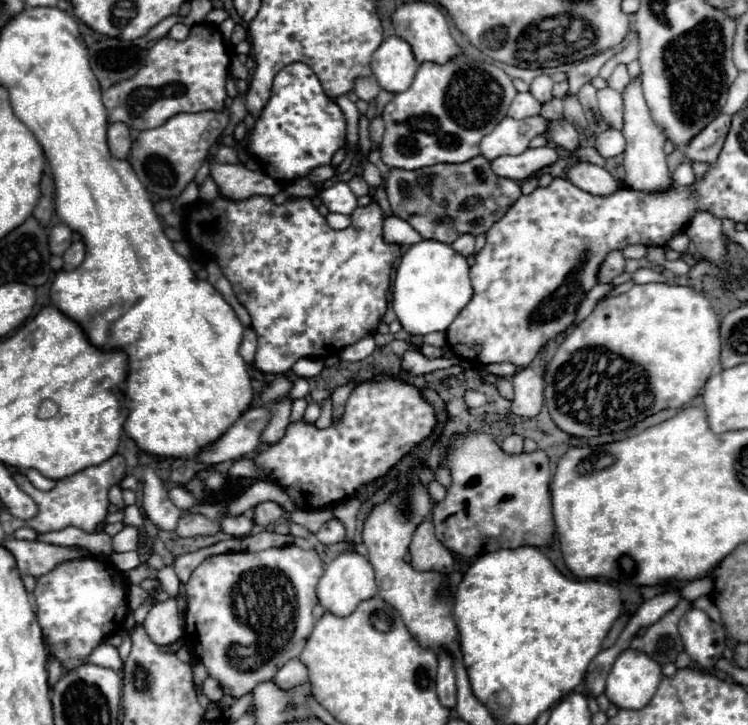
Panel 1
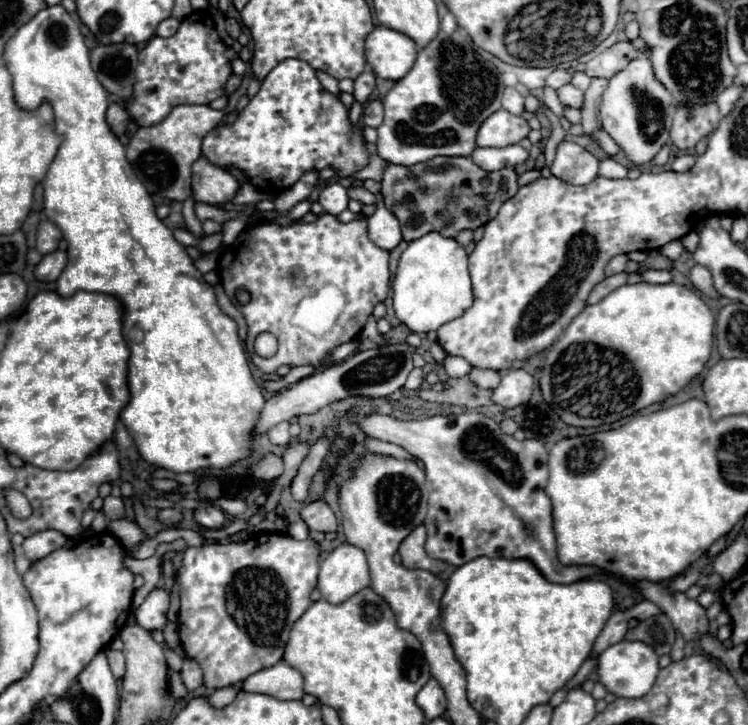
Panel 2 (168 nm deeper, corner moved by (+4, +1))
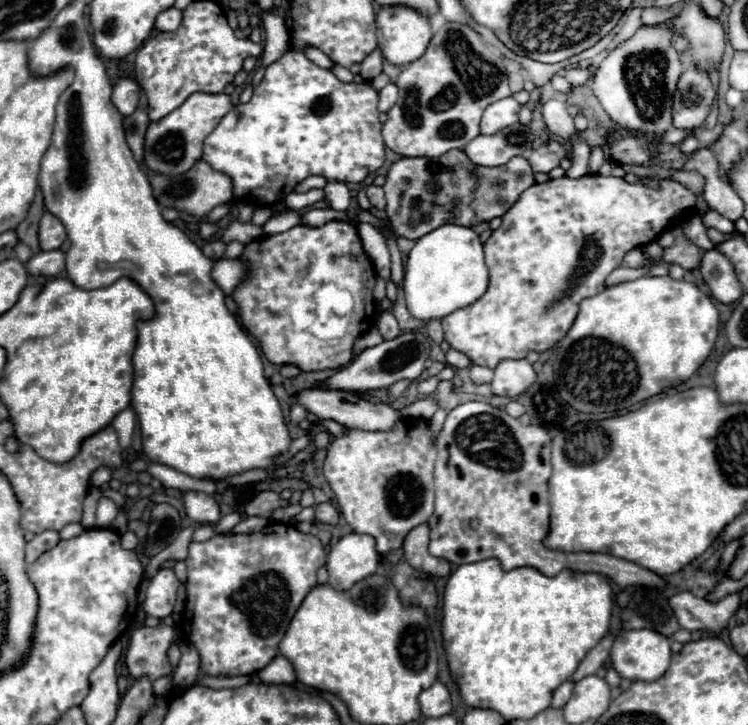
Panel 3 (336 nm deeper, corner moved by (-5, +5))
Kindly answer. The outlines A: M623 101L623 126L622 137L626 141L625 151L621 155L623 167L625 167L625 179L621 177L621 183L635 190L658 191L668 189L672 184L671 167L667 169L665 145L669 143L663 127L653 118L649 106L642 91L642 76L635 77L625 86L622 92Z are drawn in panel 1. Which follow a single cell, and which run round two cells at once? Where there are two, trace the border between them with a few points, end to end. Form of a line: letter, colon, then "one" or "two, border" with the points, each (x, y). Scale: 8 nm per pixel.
A: one

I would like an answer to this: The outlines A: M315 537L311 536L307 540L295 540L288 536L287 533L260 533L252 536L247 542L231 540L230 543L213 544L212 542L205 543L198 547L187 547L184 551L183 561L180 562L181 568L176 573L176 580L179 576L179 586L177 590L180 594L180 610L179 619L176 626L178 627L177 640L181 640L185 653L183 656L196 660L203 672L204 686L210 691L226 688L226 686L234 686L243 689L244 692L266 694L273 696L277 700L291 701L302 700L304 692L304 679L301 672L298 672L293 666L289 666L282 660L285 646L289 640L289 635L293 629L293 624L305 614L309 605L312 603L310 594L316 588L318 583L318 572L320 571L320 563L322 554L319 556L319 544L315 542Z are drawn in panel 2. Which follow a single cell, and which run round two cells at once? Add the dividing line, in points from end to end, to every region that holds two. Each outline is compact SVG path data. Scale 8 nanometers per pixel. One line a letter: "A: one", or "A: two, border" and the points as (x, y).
A: two, border (281, 659), (269, 667), (255, 671), (238, 687)

